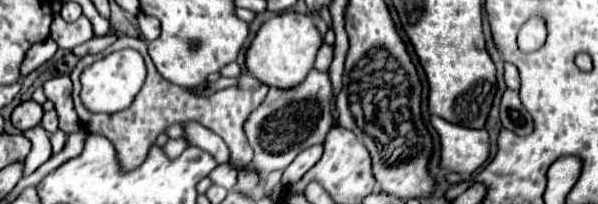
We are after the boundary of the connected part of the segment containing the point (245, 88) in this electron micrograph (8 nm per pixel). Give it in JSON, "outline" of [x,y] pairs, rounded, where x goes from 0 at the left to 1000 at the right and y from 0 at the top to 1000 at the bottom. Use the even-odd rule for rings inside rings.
{"outline":[[[144,270],[130,299],[130,319],[120,338],[117,358],[117,387],[124,407],[124,446],[120,446],[120,495],[124,495],[124,525],[127,525],[127,554],[137,593],[137,613],[151,642],[151,652],[164,652],[164,662],[174,662],[181,672],[197,760],[201,760],[201,799],[207,828],[221,828],[221,819],[231,819],[241,779],[244,779],[244,750],[251,730],[251,711],[258,711],[261,672],[268,652],[274,652],[284,613],[291,603],[304,603],[304,593],[328,593],[334,613],[341,613],[344,632],[358,642],[361,662],[368,662],[381,730],[385,730],[385,789],[388,799],[415,799],[421,789],[425,770],[425,740],[415,701],[415,672],[408,652],[408,603],[415,583],[415,564],[431,534],[448,456],[448,417],[441,417],[438,397],[431,397],[425,368],[418,368],[415,348],[408,348],[408,387],[401,397],[398,426],[385,426],[385,436],[371,436],[371,446],[361,446],[355,456],[351,475],[341,475],[341,466],[328,466],[321,436],[314,426],[298,426],[298,417],[288,417],[281,407],[278,387],[271,387],[261,348],[261,328],[254,319],[251,279],[241,279],[244,319],[247,319],[247,368],[244,368],[244,417],[241,417],[241,446],[231,456],[227,495],[221,505],[221,525],[201,544],[201,554],[151,554],[140,534],[140,515],[134,505],[134,358],[137,338],[144,338],[147,319],[154,319],[164,279],[157,270]]]}

